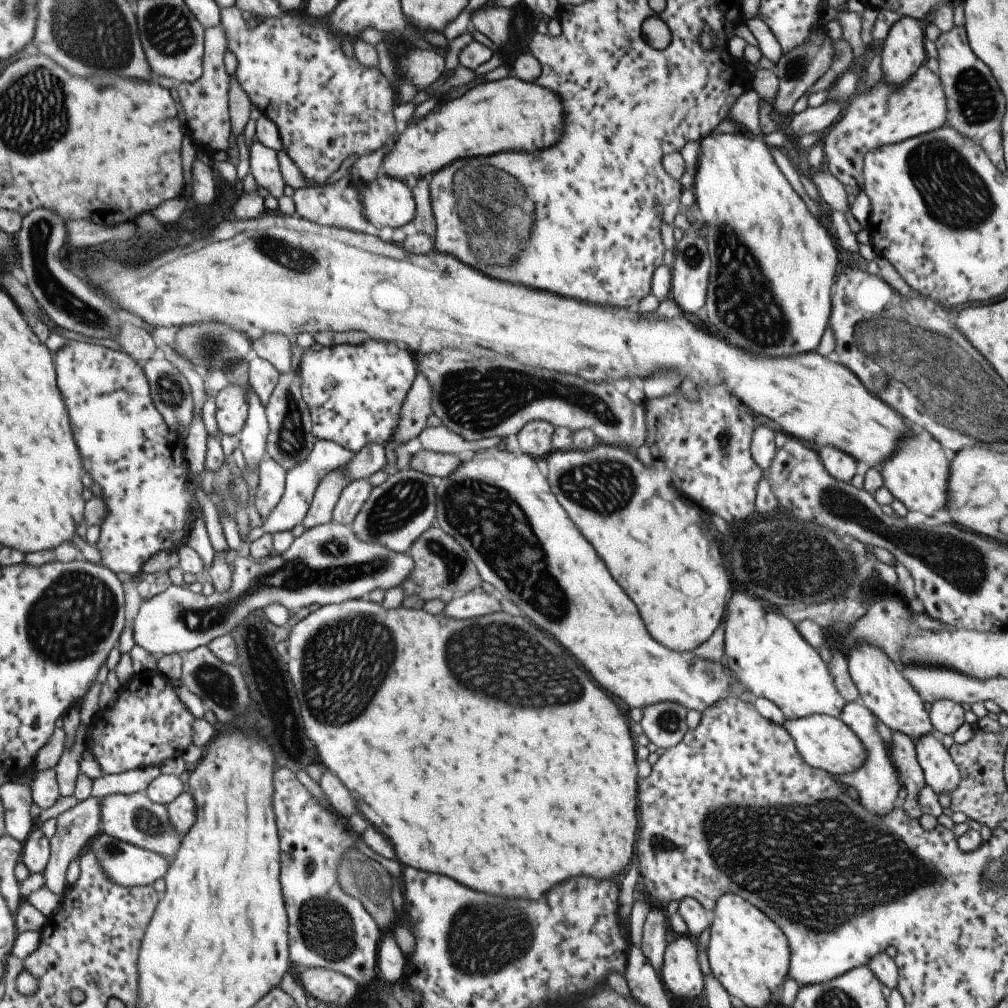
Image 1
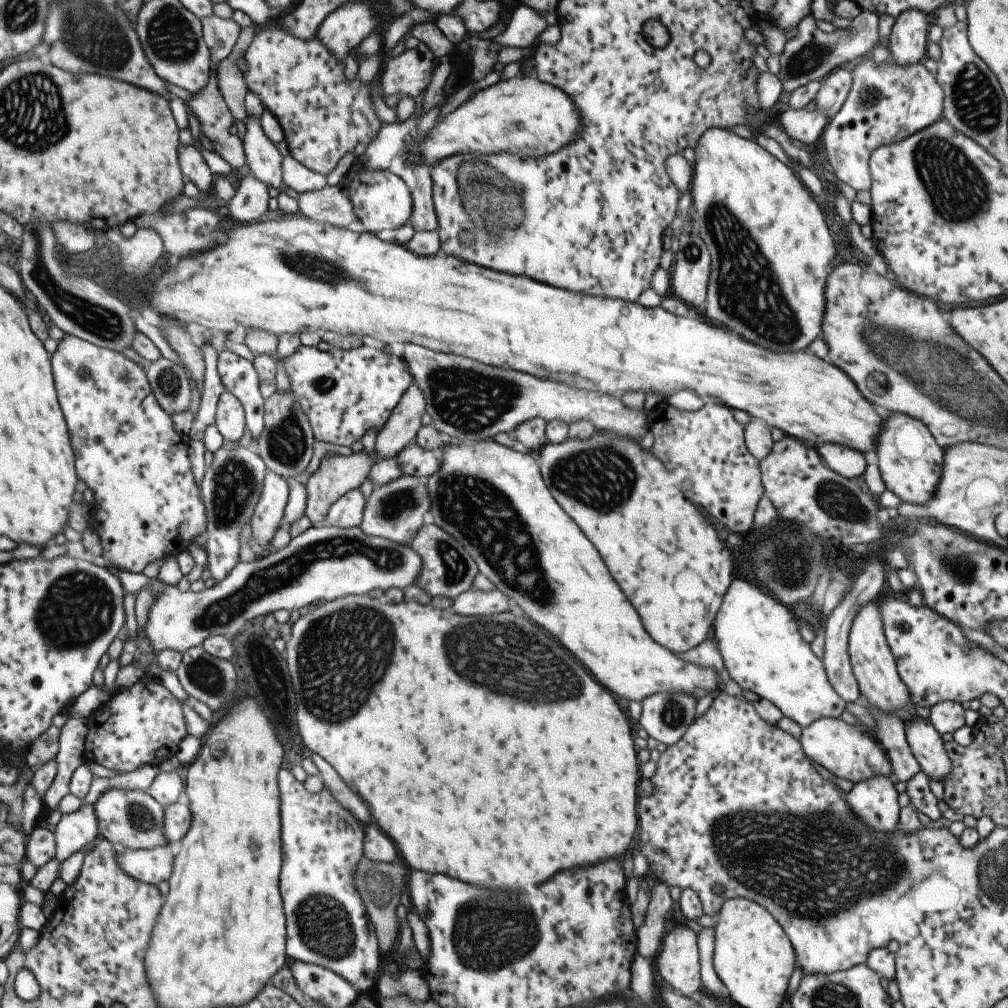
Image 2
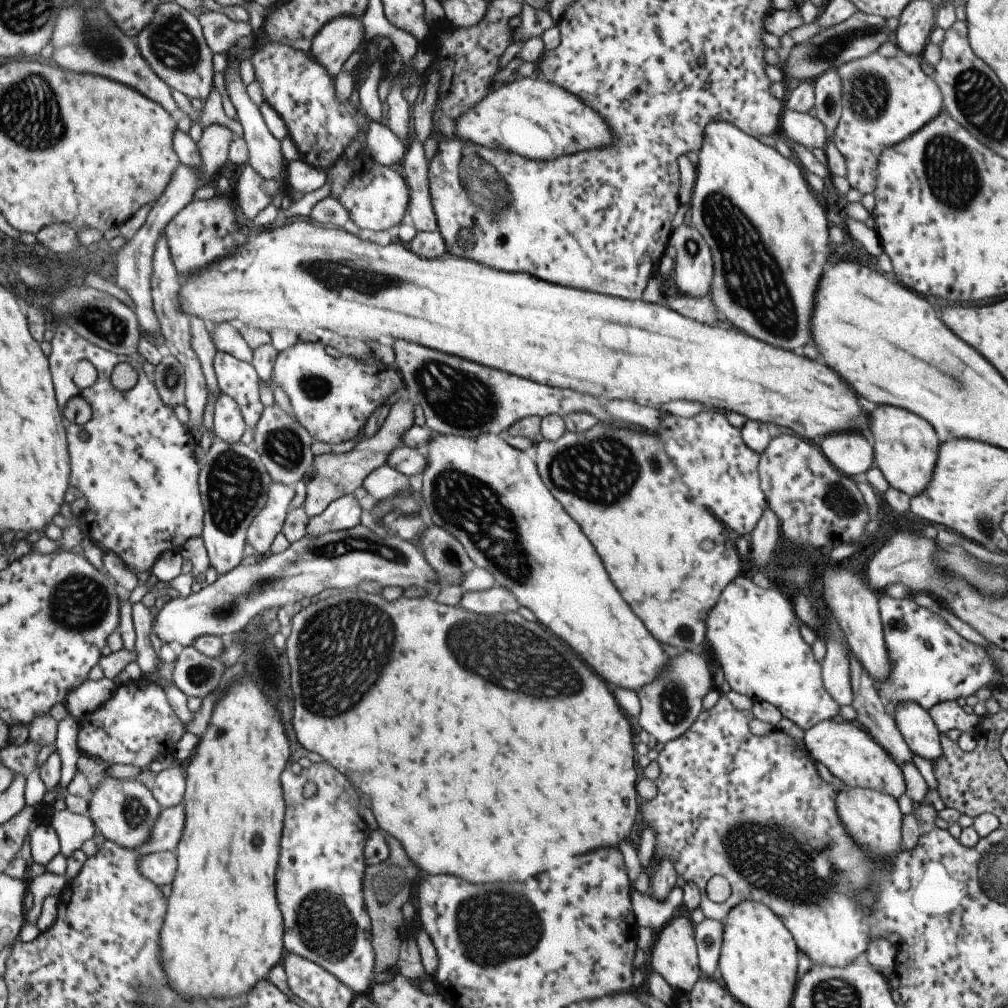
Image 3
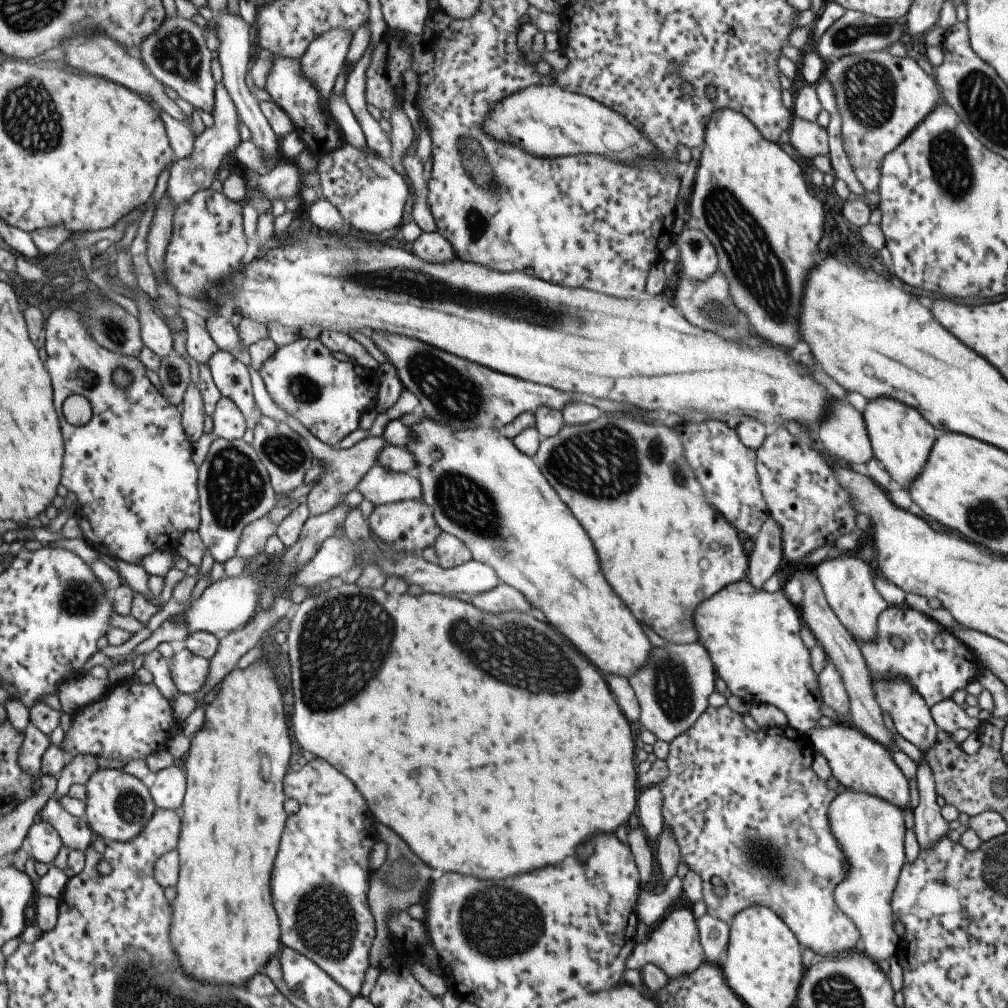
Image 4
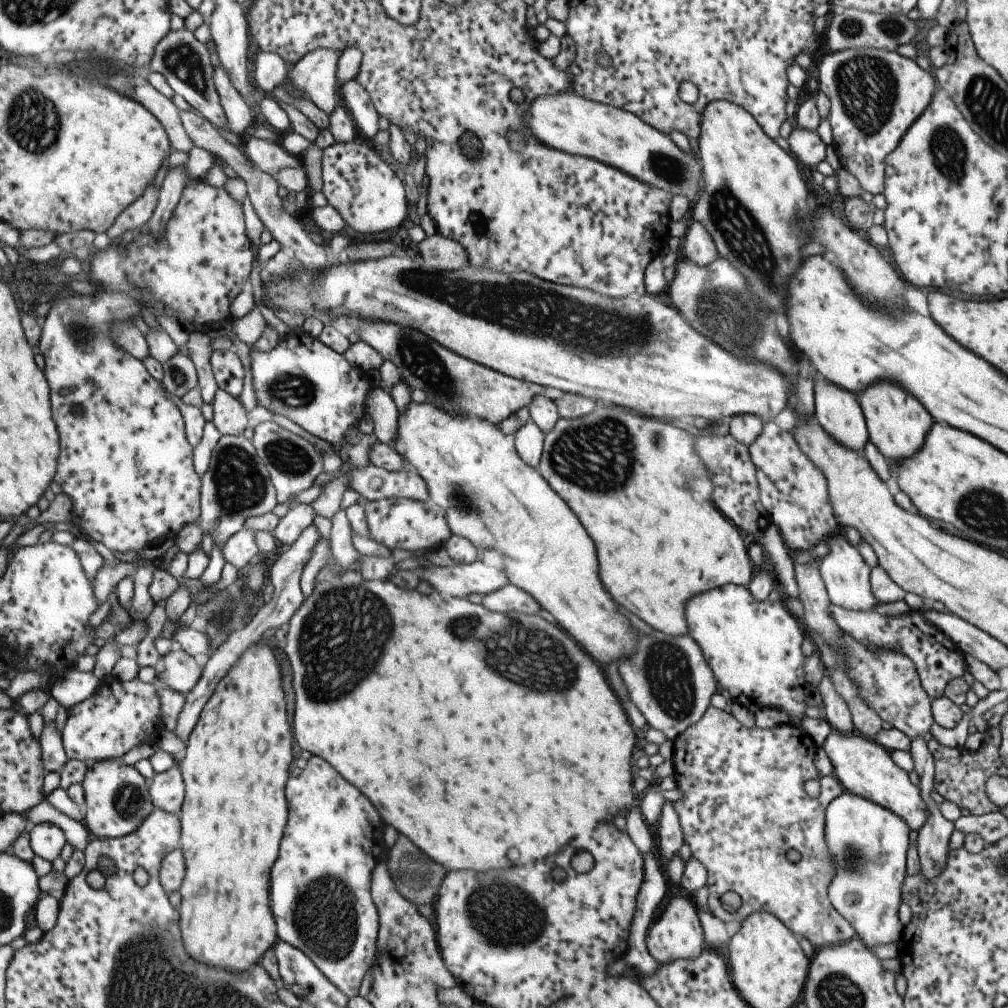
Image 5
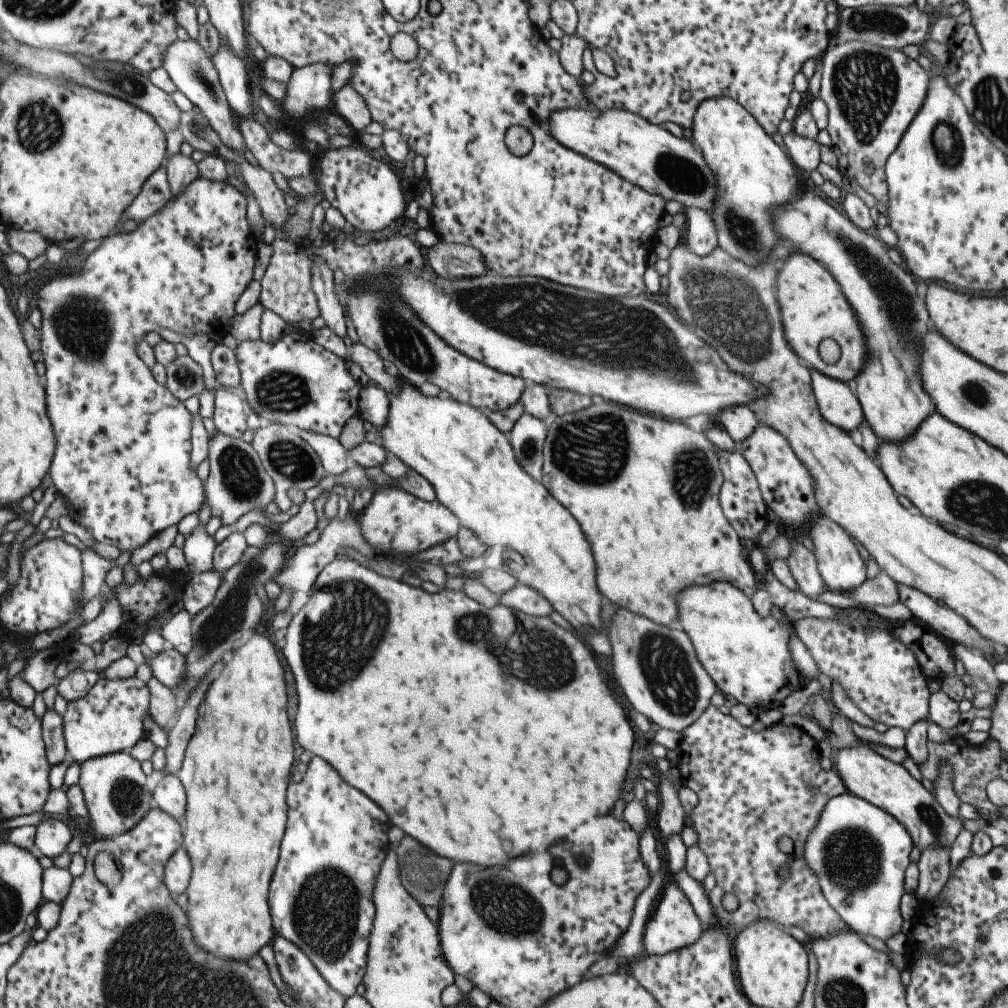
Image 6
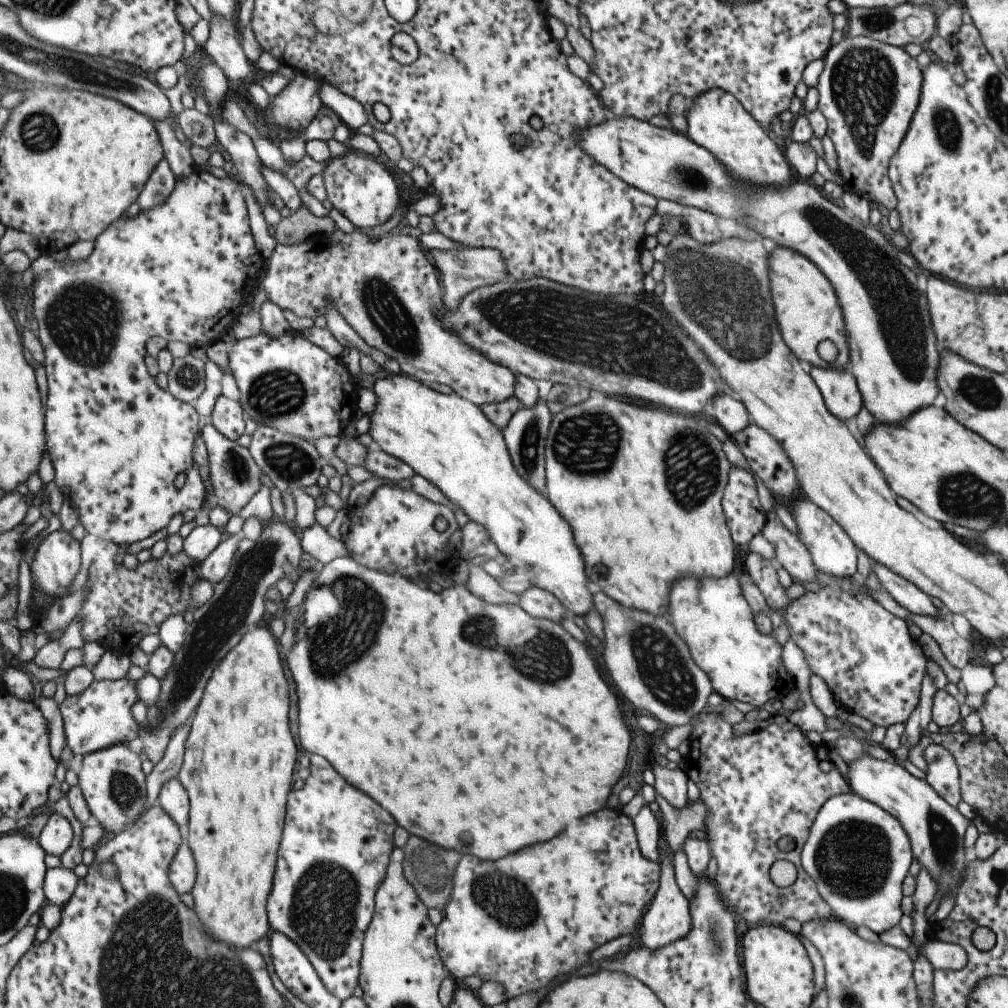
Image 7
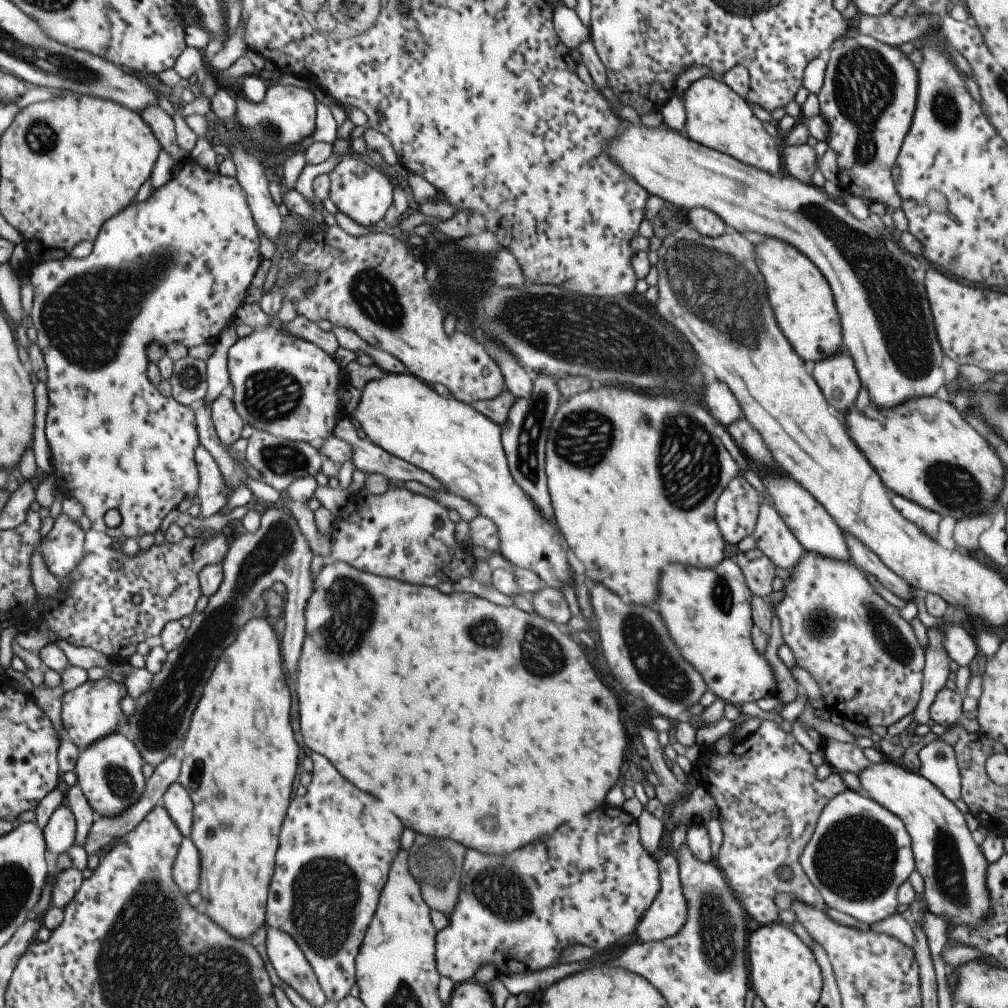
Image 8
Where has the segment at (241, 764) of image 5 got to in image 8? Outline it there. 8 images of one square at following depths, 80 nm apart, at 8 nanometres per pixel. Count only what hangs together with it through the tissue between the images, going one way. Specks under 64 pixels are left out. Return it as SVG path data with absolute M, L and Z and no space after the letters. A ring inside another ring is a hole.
M261 615L247 619L247 622L236 630L235 638L223 652L220 652L211 674L205 681L205 686L203 686L201 696L193 714L190 716L188 729L178 751L180 754L180 773L177 781L185 789L192 802L193 816L189 836L199 853L201 864L197 891L201 894L205 906L207 906L207 916L215 924L225 928L228 935L242 941L249 940L250 935L259 926L265 926L265 896L267 896L267 884L269 884L269 878L271 878L271 872L273 872L273 854L277 850L277 834L279 834L279 826L285 818L285 810L287 810L287 804L289 804L289 798L291 798L293 778L295 778L295 772L297 772L297 744L295 744L291 728L289 728L289 700L291 700L291 696L289 696L289 690L287 690L287 684L285 684L285 674L283 674L283 668L281 668L281 654L279 654L279 644L277 644L279 637L280 635L274 631L273 625L269 624L265 617L261 617Z

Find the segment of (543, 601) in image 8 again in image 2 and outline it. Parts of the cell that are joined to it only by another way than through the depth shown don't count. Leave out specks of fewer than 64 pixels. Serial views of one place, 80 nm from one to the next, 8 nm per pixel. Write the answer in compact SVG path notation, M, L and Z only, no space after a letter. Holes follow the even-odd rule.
M469 588L452 600L449 609L463 616L482 617L505 612L507 608L509 602L500 590L485 592Z

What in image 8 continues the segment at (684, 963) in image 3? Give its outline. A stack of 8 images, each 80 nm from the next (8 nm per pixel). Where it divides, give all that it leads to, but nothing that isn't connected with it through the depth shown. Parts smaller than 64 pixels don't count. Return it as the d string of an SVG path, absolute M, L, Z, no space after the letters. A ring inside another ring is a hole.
M670 853L661 856L656 863L660 882L658 893L634 928L635 936L644 943L663 940L668 936L674 935L686 921L687 907L678 877L676 858Z

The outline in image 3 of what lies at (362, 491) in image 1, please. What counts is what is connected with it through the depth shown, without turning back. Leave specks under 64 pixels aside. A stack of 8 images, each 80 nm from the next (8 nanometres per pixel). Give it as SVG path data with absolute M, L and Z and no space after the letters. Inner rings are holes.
M352 494L336 498L318 515L308 517L305 527L307 537L318 537L321 534L350 529L359 524L361 507Z

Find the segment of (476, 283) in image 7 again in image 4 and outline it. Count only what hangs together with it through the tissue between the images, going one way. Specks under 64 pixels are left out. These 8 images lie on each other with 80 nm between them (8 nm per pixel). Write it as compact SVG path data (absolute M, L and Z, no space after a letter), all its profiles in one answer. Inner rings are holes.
M436 230L421 233L411 244L411 250L421 260L433 263L448 263L456 258L451 243Z

